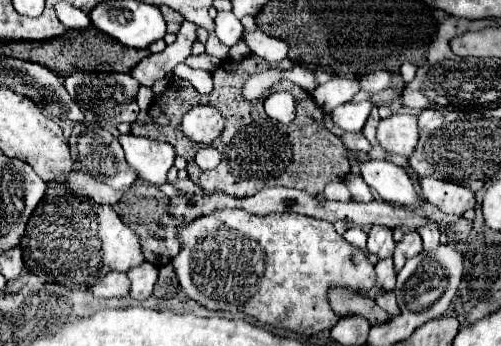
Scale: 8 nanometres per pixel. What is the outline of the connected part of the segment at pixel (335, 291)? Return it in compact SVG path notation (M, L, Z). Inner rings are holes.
M331 286L327 298L329 298L329 304L337 316L359 314L359 316L365 316L371 324L381 324L381 322L389 320L389 314L385 310L381 310L375 304L375 300L371 300L359 292L353 292L349 288Z

